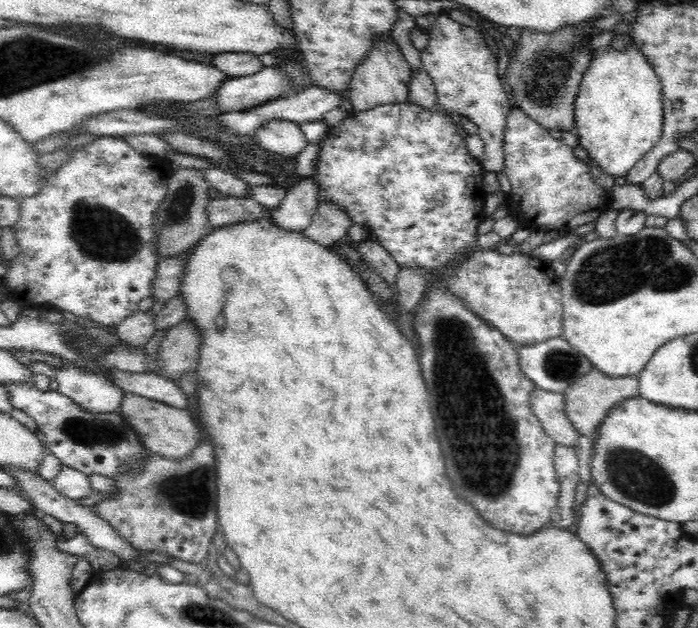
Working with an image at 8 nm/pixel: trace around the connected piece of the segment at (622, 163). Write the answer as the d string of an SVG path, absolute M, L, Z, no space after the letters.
M629 38L630 45L623 51L614 49L610 46L610 49L606 54L595 55L590 62L590 68L586 70L588 74L582 78L582 83L577 94L574 103L574 116L575 127L573 131L578 135L579 151L585 160L594 165L597 170L604 172L604 174L610 174L610 176L626 176L629 170L634 168L636 162L638 162L647 152L650 152L656 146L656 143L660 140L663 131L663 100L662 100L662 81L658 77L658 74L654 72L654 69L650 66L650 63L646 60L646 57L641 53L641 50L635 45L635 40Z

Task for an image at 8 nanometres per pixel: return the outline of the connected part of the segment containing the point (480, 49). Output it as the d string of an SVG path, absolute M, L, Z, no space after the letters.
M445 12L441 13L424 31L429 36L429 43L423 51L420 51L422 70L430 76L436 88L435 93L438 108L444 108L449 115L455 118L465 116L477 125L479 128L478 134L485 142L485 156L480 160L482 168L485 171L500 172L504 168L503 138L507 116L512 106L505 82L503 78L498 77L498 61L494 55L494 51L490 51L490 47L488 47L488 39L473 27L463 26L462 24L458 24L458 22L454 22Z

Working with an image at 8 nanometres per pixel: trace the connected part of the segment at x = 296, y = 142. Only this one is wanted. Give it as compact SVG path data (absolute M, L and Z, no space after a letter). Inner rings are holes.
M270 119L256 130L254 137L266 150L289 158L298 156L308 144L299 123L284 119Z

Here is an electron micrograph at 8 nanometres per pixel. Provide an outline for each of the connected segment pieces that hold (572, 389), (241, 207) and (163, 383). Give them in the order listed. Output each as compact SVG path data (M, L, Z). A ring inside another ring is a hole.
M595 368L590 369L582 378L574 381L564 392L565 405L563 409L576 431L583 436L596 434L598 427L602 426L608 411L618 402L627 398L637 397L639 394L639 375L610 376Z
M222 196L211 198L206 207L208 226L232 226L232 224L246 224L252 220L262 218L267 208L254 199L239 196Z
M113 368L109 372L109 378L126 393L137 394L168 406L187 410L188 399L178 387L178 381L168 380L156 373L136 373L118 368Z

